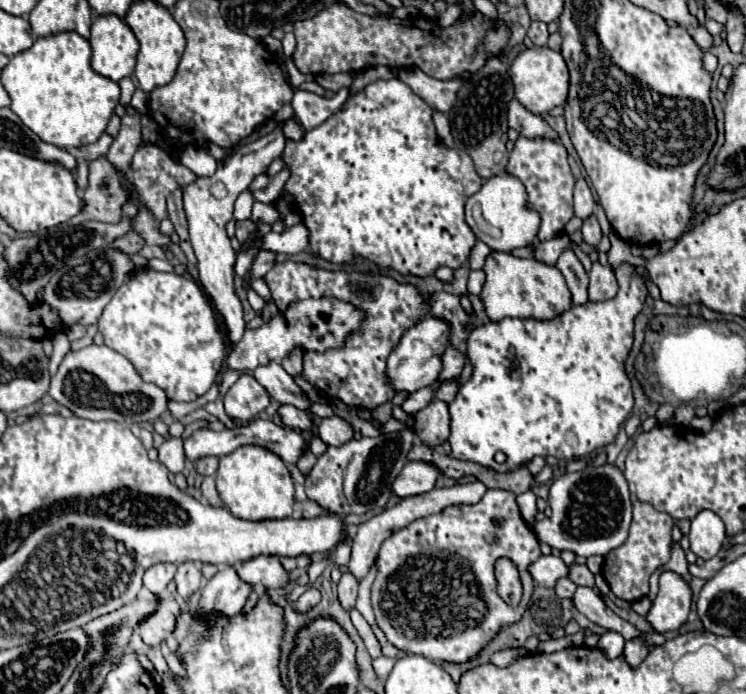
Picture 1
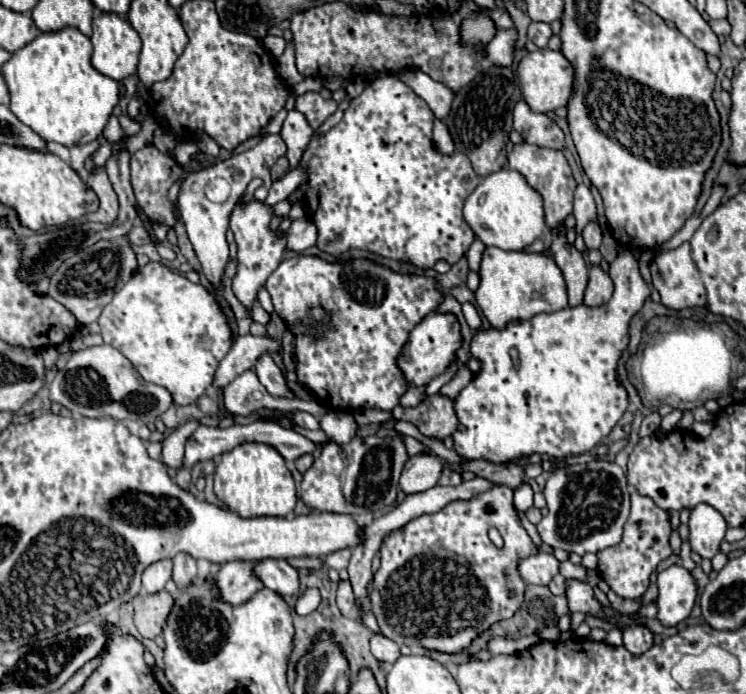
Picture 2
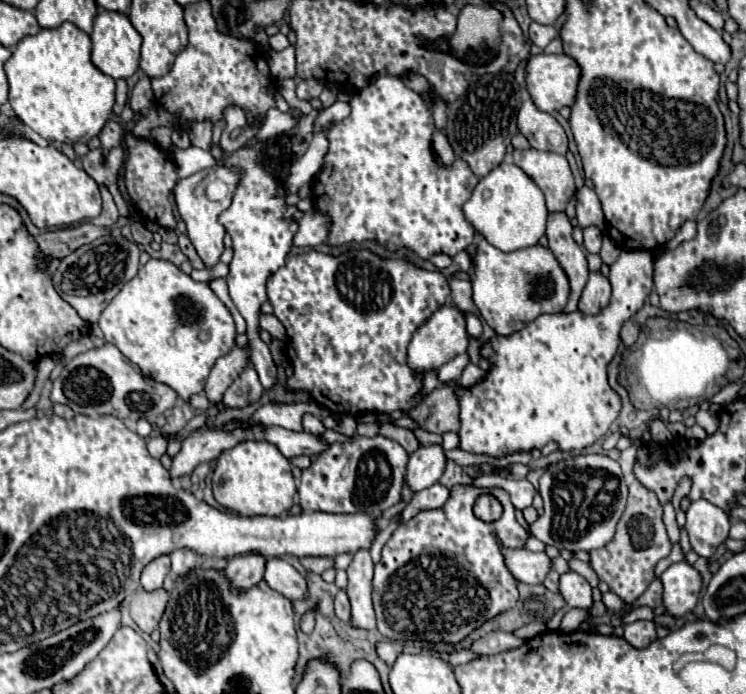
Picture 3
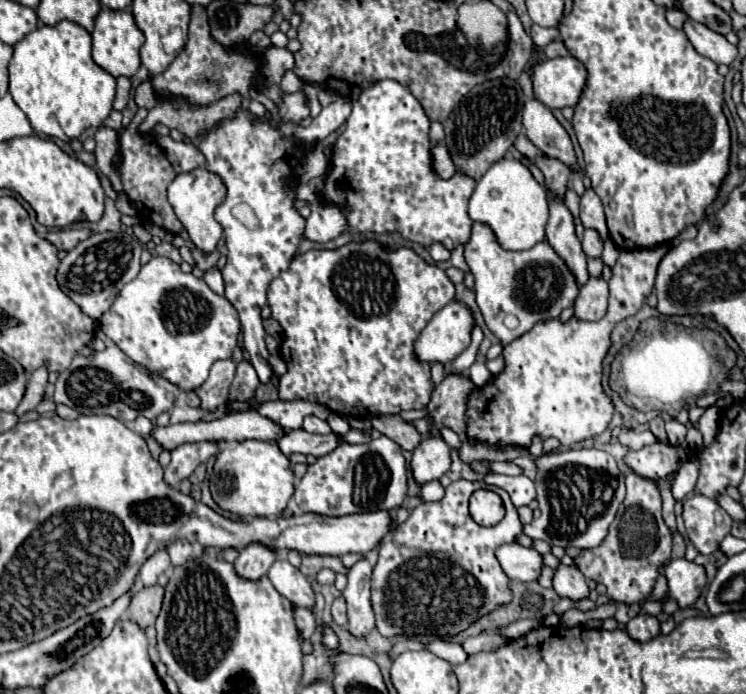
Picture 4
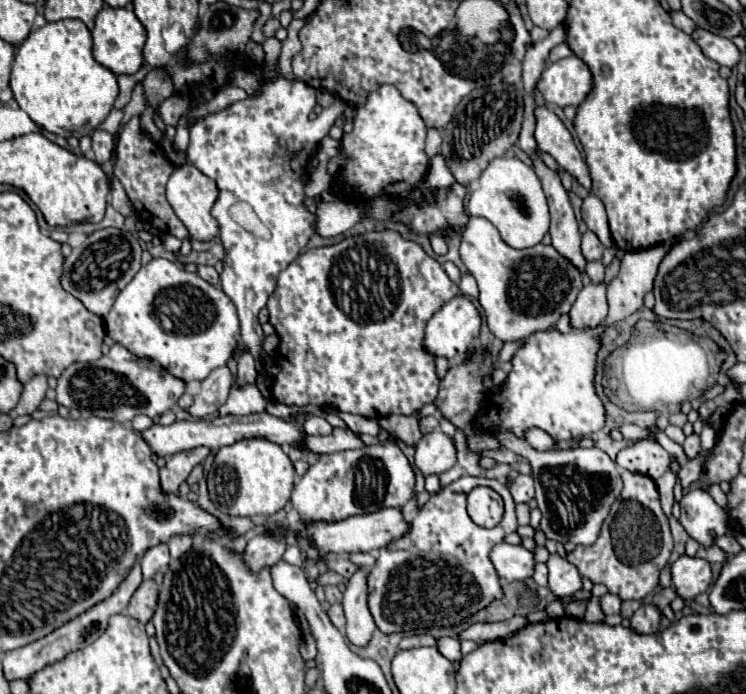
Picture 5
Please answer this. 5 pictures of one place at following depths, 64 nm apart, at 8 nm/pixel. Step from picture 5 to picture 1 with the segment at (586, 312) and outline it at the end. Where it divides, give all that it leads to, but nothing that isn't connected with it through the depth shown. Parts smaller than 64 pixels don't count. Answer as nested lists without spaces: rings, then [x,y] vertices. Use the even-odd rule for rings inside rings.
[[[594,262],[594,268],[590,270],[590,286],[588,286],[588,300],[590,302],[602,302],[614,298],[618,292],[618,282],[612,268],[604,268],[598,262]]]

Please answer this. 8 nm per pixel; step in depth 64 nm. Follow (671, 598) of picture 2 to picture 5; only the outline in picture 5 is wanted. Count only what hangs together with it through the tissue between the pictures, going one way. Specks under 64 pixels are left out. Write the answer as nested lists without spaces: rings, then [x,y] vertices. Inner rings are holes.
[[[680,556],[672,566],[672,584],[680,598],[696,598],[700,592],[706,592],[712,584],[710,562],[698,556]]]

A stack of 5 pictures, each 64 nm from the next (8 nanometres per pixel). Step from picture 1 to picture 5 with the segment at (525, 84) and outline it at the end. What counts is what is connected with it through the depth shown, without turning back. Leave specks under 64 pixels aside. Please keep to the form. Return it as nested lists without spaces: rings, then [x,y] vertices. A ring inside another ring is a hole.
[[[578,56],[562,58],[542,72],[538,90],[544,94],[548,104],[554,106],[578,106],[592,90],[592,72]]]

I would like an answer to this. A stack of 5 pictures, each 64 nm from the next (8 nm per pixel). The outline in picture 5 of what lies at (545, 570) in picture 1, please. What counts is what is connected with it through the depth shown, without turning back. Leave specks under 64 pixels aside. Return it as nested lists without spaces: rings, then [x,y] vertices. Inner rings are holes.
[[[500,542],[490,552],[490,562],[494,564],[498,576],[502,580],[524,580],[532,576],[534,556],[530,550],[522,546],[512,546]]]

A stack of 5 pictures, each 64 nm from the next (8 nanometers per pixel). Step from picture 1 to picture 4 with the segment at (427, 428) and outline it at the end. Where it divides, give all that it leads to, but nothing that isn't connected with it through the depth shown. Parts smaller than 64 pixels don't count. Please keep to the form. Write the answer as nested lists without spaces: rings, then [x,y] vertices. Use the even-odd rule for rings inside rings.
[[[446,374],[426,406],[434,426],[448,426],[464,438],[464,410],[468,408],[468,394],[472,390],[476,390],[476,384],[466,374]]]

